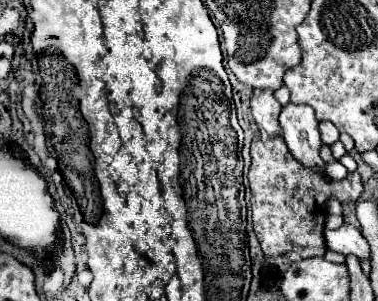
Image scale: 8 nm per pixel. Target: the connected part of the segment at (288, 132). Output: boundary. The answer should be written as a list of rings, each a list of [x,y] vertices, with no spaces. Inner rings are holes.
[[[287,103],[281,109],[279,123],[283,129],[283,139],[291,151],[291,155],[307,169],[325,173],[325,163],[319,157],[321,135],[317,129],[315,113],[309,105]]]

